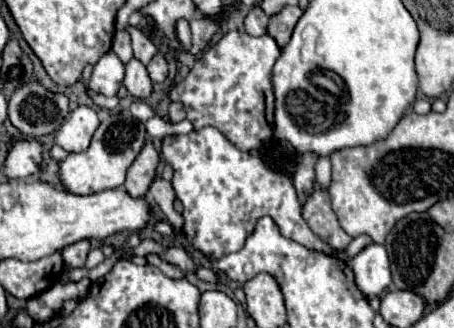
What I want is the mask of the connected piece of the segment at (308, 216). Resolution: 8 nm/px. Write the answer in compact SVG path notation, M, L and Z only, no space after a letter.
M319 184L313 186L313 194L303 204L303 218L309 224L309 228L317 236L327 240L327 244L331 244L331 248L335 248L335 250L345 248L353 240L339 226L339 220L337 220L335 212L331 210L329 192L323 190Z

